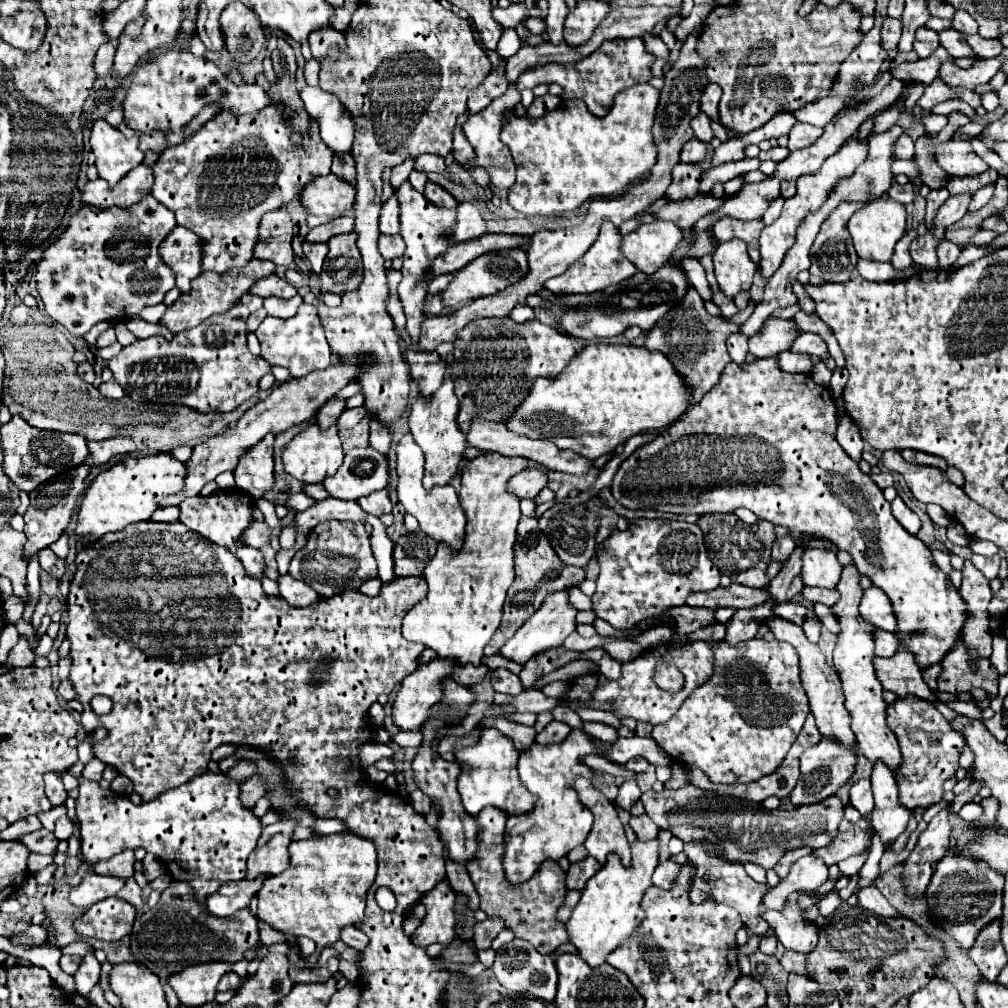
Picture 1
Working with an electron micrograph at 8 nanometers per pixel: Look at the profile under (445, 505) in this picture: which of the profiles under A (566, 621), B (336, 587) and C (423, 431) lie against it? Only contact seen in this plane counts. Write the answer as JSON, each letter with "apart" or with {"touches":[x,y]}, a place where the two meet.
{"A":"apart","B":"apart","C":{"touches":[423,466]}}

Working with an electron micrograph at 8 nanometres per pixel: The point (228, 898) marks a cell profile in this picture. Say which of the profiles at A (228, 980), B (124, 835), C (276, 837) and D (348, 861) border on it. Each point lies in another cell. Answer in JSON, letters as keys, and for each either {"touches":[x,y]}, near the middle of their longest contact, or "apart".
{"A":"apart","B":{"touches":[218,888]},"C":{"touches":[257,877]},"D":{"touches":[262,886]}}

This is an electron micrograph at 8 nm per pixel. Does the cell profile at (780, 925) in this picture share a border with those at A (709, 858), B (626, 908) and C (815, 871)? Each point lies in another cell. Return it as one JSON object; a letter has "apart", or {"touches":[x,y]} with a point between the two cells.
{"A":{"touches":[765,921]},"B":"apart","C":{"touches":[778,908]}}

